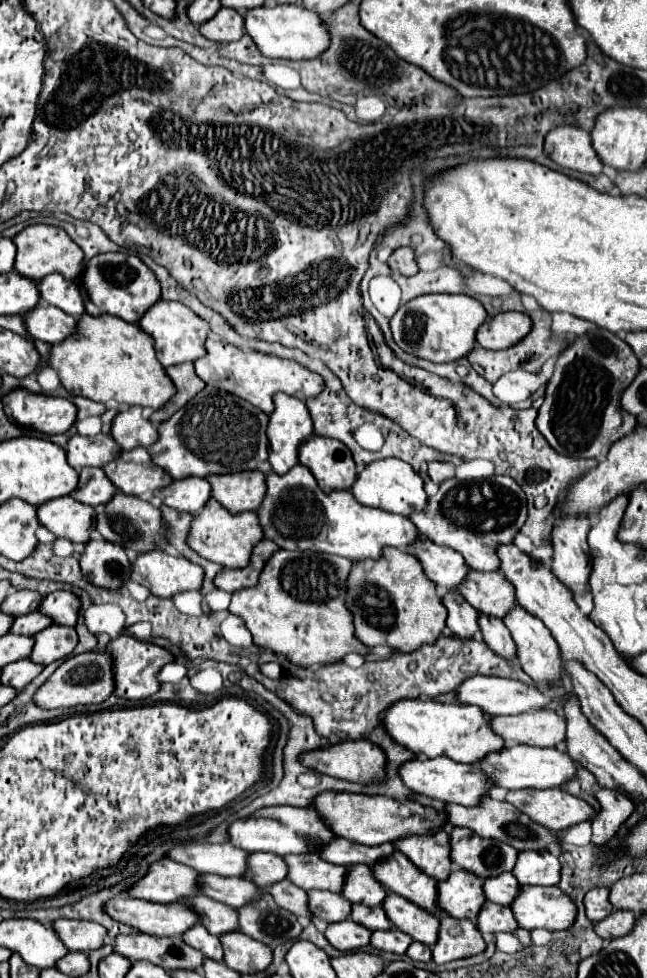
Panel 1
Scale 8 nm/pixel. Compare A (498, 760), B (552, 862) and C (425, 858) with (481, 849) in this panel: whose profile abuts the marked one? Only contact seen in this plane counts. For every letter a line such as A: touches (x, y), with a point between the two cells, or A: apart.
A: apart
B: touches (515, 861)
C: touches (449, 849)

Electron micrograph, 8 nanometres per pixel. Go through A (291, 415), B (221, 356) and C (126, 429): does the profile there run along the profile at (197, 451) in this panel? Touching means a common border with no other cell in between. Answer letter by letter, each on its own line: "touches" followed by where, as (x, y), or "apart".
A: touches (267, 438)
B: touches (240, 398)
C: touches (158, 437)

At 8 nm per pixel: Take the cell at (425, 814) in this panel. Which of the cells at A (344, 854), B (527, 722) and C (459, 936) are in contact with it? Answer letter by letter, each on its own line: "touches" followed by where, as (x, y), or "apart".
A: touches (361, 842)
B: apart
C: apart

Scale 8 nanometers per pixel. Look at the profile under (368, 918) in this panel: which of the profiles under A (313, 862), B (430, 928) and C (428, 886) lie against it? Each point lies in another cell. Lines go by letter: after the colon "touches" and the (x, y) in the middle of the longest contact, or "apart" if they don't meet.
A: apart
B: touches (386, 915)
C: apart

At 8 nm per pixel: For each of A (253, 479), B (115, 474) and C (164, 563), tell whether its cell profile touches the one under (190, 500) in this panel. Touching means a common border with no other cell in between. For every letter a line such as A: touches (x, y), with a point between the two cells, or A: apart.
A: touches (210, 486)
B: touches (164, 487)
C: apart

